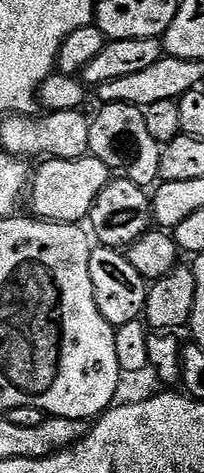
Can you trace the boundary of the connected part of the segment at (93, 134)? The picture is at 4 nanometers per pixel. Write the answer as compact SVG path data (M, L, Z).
M105 103L98 109L100 111L90 120L90 154L105 161L112 172L122 173L126 178L132 179L138 187L150 188L159 179L161 144L153 141L153 136L145 125L143 108L134 107L132 103Z

